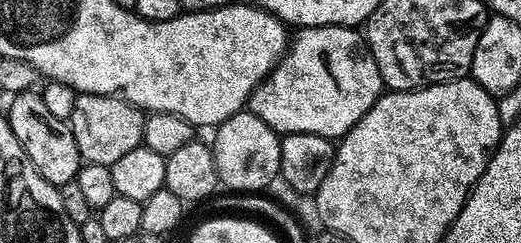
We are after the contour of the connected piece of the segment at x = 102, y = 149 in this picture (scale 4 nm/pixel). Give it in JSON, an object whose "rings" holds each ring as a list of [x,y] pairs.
{"rings":[[[82,93],[76,99],[73,114],[68,114],[67,120],[73,128],[82,162],[112,167],[116,161],[123,159],[123,155],[127,155],[127,151],[137,149],[144,142],[146,114],[130,101],[94,93]]]}

